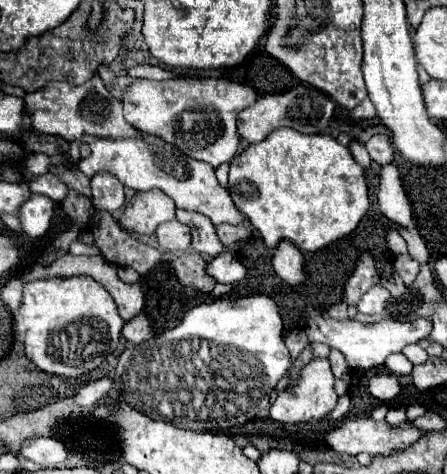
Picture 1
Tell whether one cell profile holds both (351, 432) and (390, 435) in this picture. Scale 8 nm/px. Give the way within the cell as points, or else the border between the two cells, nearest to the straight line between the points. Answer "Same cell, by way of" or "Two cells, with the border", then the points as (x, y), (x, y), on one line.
Same cell, by way of (370, 436)

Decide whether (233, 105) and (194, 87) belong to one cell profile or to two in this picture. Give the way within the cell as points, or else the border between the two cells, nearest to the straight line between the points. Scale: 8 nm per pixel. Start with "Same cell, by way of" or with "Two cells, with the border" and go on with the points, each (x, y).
Same cell, by way of (227, 104), (208, 91)

